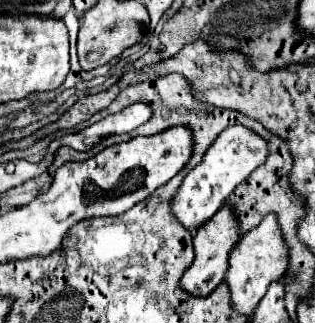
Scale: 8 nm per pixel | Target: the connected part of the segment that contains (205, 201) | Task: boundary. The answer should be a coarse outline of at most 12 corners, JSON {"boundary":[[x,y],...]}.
{"boundary":[[228,127],[186,175],[172,211],[200,227],[268,157],[268,143]]}

